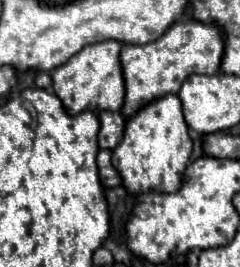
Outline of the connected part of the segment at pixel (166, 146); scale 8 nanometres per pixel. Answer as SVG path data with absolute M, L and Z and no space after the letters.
M168 94L146 104L136 116L126 122L124 138L112 150L112 166L118 170L128 194L144 192L176 192L182 186L182 176L192 152L192 138L182 116L182 104L176 94Z

